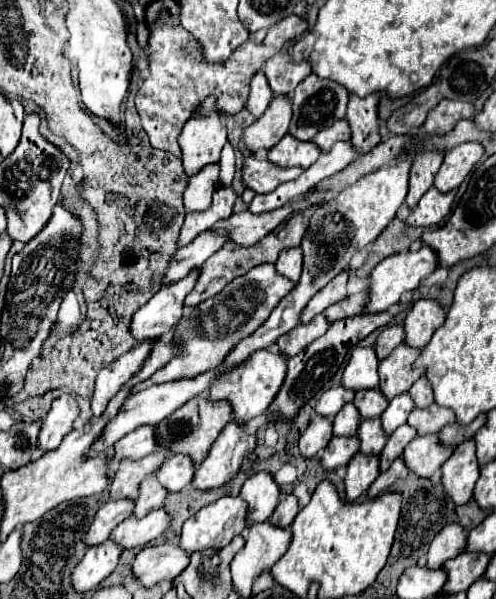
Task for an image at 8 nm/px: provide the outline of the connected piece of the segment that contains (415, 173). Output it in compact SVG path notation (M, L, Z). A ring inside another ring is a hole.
M427 151L427 153L407 153L405 157L413 159L411 177L409 177L409 193L407 193L407 207L413 209L419 199L433 187L435 173L443 163L443 151Z

